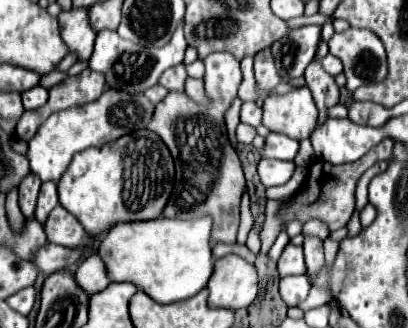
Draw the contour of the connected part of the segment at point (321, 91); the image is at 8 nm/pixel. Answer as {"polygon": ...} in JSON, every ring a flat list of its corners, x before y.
{"polygon":[[320,41,318,45,318,51,316,51,316,57,314,61,306,67,306,85,308,89,312,91,314,95,314,101,318,105,318,111,320,111,320,117,318,117,318,125,322,125,326,121,326,109,336,105,338,103,338,97,340,97,340,91,338,91,338,85,334,81,332,75,328,75,322,65,320,65,320,59,324,59,324,55,328,53,328,45,324,41]]}

